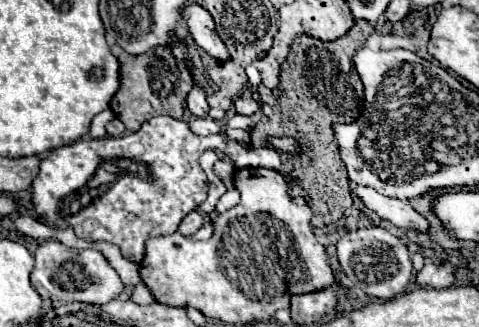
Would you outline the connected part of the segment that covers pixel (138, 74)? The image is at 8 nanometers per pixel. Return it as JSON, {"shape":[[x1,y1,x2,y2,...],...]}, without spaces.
{"shape":[[114,44,112,54,120,62,120,90,112,98,112,112,124,122,126,130,136,132,140,130,142,122,160,114,172,118,184,116,186,94,192,88,192,76,182,62,174,60,172,54,164,48,154,48,154,52,142,56,132,56,126,54,118,44]]}

